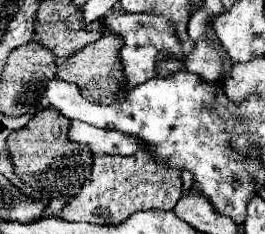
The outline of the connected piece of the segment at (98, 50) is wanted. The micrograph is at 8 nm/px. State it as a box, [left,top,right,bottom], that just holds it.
[56,33,124,103]

